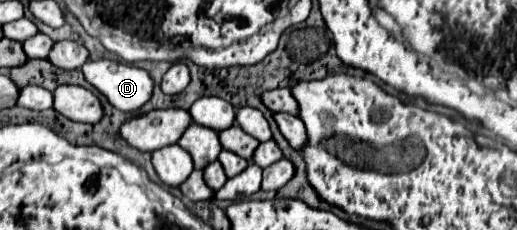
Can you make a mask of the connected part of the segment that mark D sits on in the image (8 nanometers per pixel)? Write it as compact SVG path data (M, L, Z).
M110 59L86 61L84 79L120 111L140 109L152 95L152 79L144 69Z

